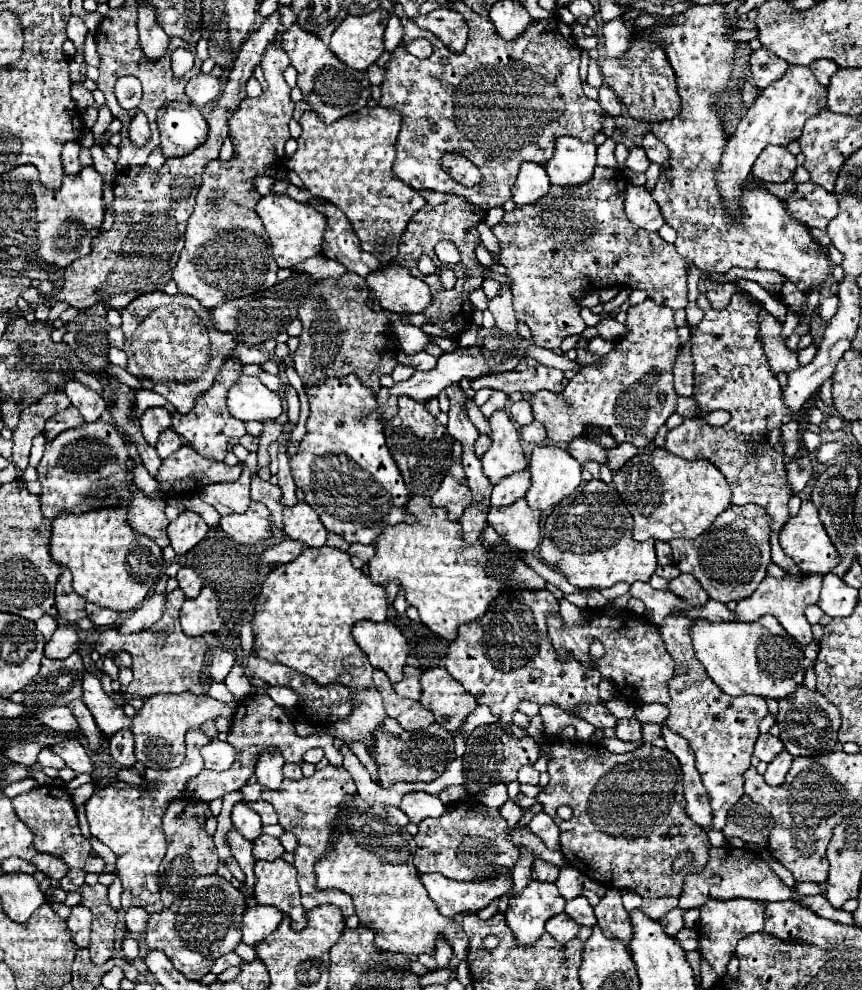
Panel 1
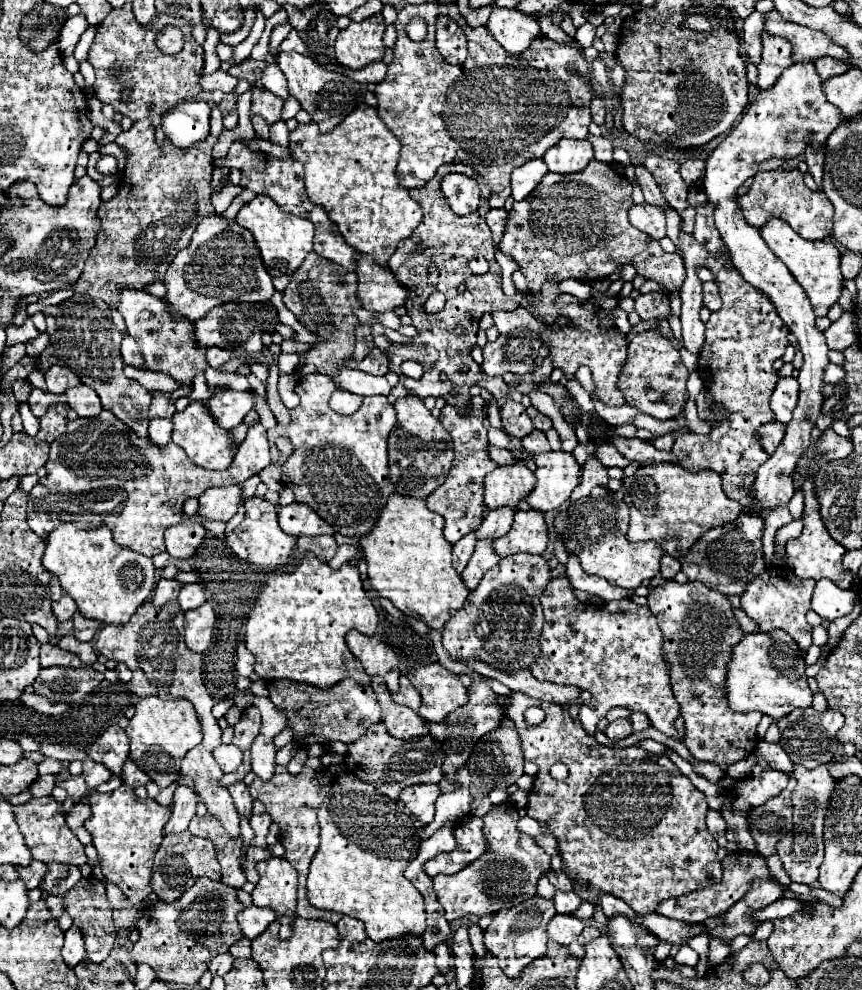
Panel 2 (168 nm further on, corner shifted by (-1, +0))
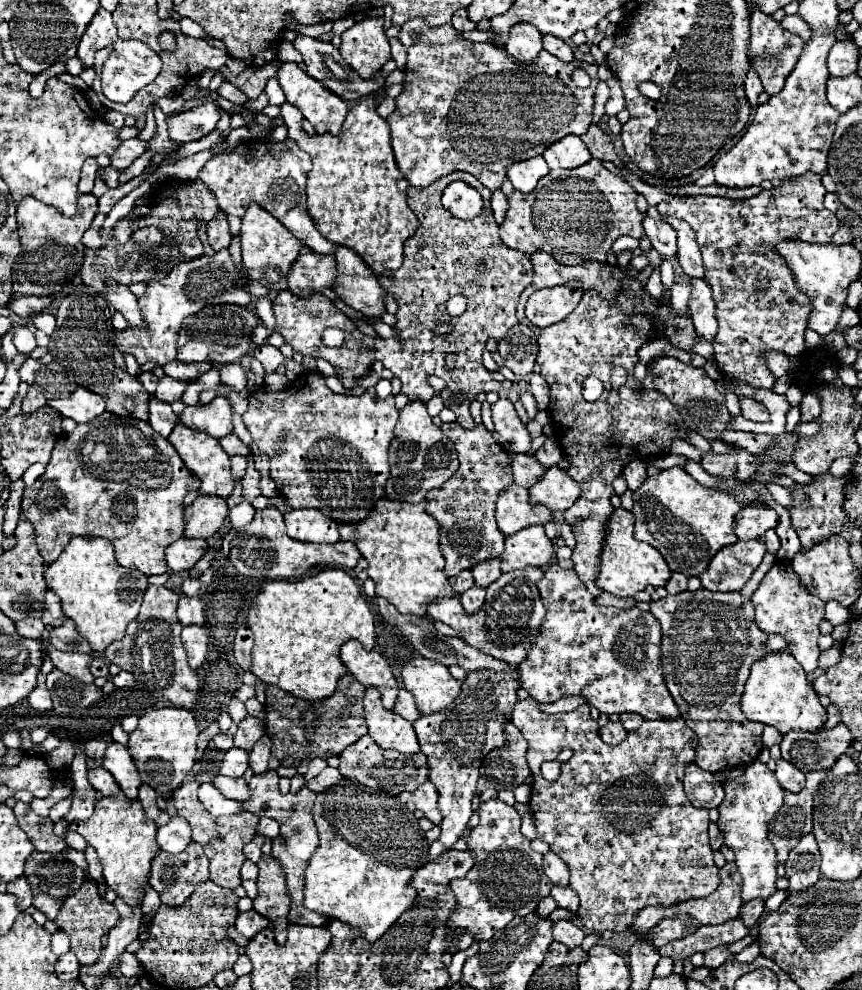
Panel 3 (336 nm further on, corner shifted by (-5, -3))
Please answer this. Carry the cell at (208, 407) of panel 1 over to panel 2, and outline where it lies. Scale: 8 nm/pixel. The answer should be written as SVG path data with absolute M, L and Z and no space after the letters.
M192 400L184 412L176 412L172 422L174 422L174 432L172 432L172 442L178 444L188 458L202 466L202 468L212 468L212 470L224 470L232 464L234 460L234 440L228 430L222 430L214 418L210 418L210 412L206 412L206 400Z

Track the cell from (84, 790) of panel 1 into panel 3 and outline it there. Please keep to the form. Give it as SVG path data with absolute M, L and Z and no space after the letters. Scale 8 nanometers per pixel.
M88 845L88 849L86 849L86 861L88 861L88 875L90 875L90 879L94 881L94 883L102 883L104 879L102 879L102 865L100 865L100 861L98 861L98 855L96 855L96 851Z

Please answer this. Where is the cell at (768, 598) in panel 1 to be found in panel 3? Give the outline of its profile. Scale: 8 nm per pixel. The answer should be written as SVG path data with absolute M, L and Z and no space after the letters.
M778 561L762 579L760 587L752 595L752 603L756 607L756 625L764 633L788 633L794 645L798 645L798 663L806 673L812 673L818 665L818 637L820 637L820 621L824 619L824 603L810 595L798 581L792 565L788 561Z

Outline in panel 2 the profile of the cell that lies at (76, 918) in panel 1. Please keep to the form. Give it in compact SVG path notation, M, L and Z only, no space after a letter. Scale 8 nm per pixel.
M72 926L64 932L64 946L62 946L62 958L68 966L76 966L84 960L84 942L82 942L82 930L78 926Z

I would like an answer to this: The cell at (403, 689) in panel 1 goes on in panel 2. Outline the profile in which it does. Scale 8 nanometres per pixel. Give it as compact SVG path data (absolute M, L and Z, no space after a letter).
M408 674L400 676L400 690L394 694L394 702L410 706L412 710L420 708L420 694L418 694L418 690L414 690Z

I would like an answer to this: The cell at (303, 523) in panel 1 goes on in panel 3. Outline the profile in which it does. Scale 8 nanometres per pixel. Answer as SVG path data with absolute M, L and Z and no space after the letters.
M296 509L284 515L286 533L304 543L336 543L340 541L338 523L332 517L324 517L318 509Z

